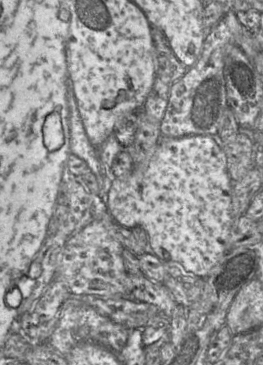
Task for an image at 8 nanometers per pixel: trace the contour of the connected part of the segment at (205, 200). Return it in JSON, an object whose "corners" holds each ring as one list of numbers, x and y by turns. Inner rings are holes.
{"corners":[[217,137,162,138,147,164,137,164,127,175,113,180,106,205,118,225,128,229,140,226,146,231,148,250,163,263,174,262,185,272,205,279,228,251,228,239,235,220,231,209,232,183,226,155]]}

